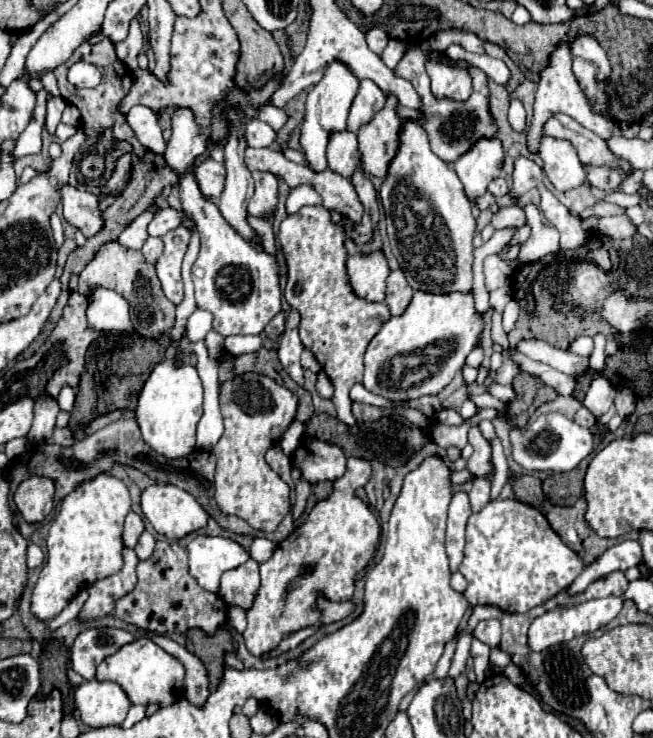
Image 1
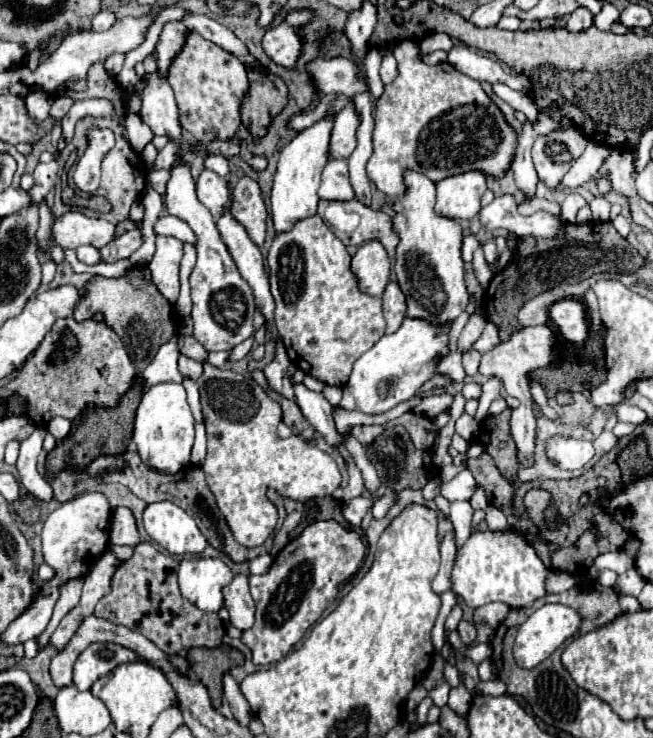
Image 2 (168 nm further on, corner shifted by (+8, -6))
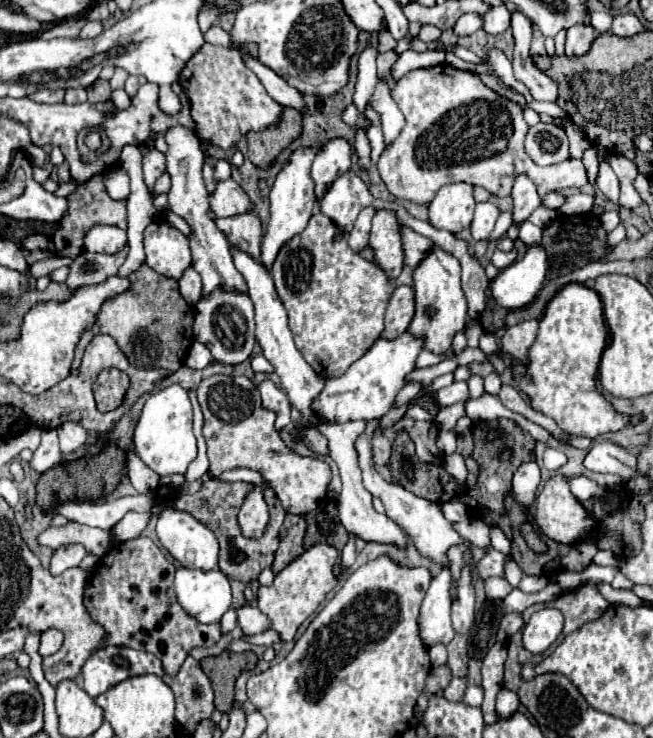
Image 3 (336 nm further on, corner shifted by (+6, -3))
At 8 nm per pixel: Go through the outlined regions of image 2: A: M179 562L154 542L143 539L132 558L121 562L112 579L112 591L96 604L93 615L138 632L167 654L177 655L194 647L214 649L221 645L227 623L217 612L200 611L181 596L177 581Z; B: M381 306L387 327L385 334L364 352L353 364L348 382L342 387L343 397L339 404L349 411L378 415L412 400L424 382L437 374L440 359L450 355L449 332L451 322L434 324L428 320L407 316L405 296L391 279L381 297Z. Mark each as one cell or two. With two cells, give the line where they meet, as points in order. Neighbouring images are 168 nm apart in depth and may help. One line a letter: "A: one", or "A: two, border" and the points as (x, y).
A: one
B: two, border (406, 314), (394, 331), (385, 333)

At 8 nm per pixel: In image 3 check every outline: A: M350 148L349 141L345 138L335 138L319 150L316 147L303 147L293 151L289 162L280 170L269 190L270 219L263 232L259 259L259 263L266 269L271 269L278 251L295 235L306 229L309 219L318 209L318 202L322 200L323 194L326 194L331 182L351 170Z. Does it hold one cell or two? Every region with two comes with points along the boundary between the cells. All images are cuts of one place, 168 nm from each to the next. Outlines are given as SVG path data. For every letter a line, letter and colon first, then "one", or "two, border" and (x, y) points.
A: two, border (318, 150), (309, 171), (317, 202)

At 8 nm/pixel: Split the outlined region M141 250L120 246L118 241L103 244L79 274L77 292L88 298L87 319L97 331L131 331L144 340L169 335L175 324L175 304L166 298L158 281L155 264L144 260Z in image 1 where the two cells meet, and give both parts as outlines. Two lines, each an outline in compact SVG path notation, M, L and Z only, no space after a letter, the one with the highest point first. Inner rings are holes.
M118 241L103 244L88 266L80 272L77 292L89 298L94 290L100 288L116 291L128 302L134 334L144 340L158 340L169 335L175 324L175 304L164 295L155 264L144 259L141 250L124 248Z
M97 289L87 303L89 326L97 331L131 331L129 305L122 295L110 289Z

